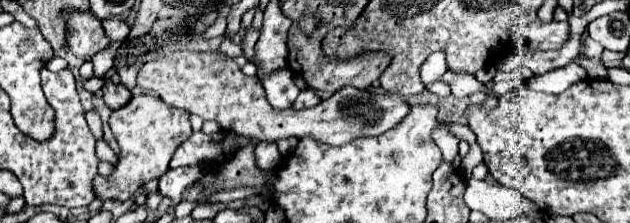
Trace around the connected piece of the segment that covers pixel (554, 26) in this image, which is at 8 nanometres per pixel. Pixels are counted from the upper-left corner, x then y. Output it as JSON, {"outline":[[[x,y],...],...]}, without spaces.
{"outline":[[[536,18],[520,28],[520,36],[526,38],[532,50],[560,50],[568,42],[568,22],[542,22]]]}

